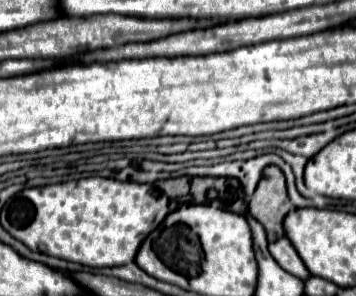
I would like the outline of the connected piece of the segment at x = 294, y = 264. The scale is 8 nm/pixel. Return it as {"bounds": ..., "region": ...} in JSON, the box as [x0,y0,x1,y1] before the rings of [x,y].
{"bounds":[268,238,310,280],"region":[[[280,238],[278,242],[270,244],[268,250],[270,250],[270,254],[274,256],[274,260],[276,260],[286,272],[290,272],[290,274],[294,274],[294,276],[298,276],[298,278],[302,278],[302,280],[308,280],[308,278],[310,278],[310,272],[306,270],[302,258],[298,258],[298,252],[296,252],[296,248],[292,246],[292,242],[290,242],[288,238]]]}

